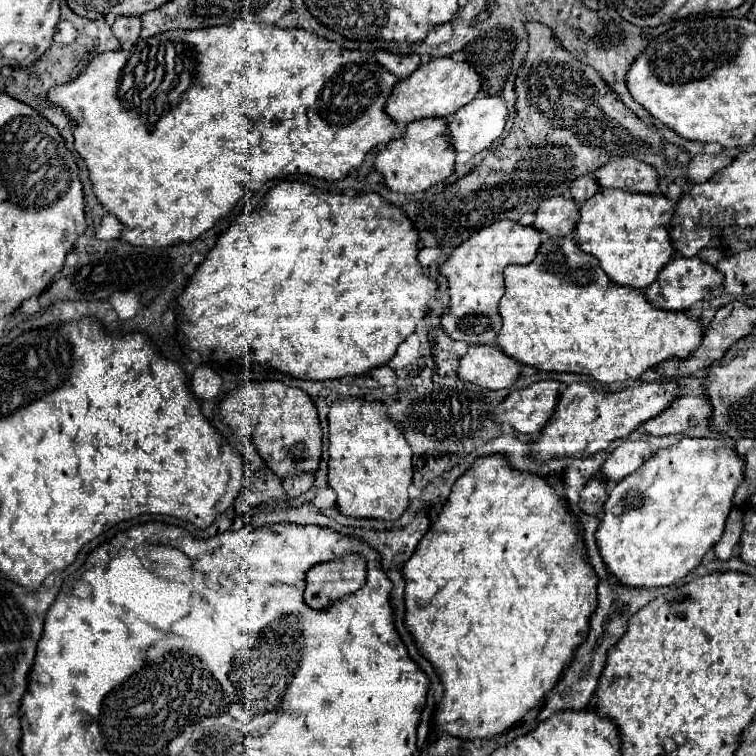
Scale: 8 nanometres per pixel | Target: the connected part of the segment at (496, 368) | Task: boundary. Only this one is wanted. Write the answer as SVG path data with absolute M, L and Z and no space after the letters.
M475 345L459 359L457 377L467 383L475 383L483 389L505 389L519 377L521 365L513 365L509 357L497 353L497 345Z

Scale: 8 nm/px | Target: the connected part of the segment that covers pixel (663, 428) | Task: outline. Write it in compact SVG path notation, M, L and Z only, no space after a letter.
M679 395L657 417L651 417L641 425L647 435L681 435L689 427L699 425L709 417L711 409L703 395Z

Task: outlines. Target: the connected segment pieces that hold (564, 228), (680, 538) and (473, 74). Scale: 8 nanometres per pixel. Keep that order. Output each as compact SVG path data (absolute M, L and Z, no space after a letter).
M553 197L541 201L535 211L533 227L551 237L569 237L579 217L579 205L565 197Z
M681 439L673 449L655 453L641 469L615 483L609 489L601 523L595 531L601 559L617 583L623 587L651 589L669 587L689 575L703 555L721 539L725 519L731 511L731 499L741 485L741 459L735 451L735 441L729 439Z
M437 57L425 65L419 65L407 79L397 81L387 103L385 113L393 117L397 125L407 125L417 119L447 119L459 107L473 101L481 91L483 77L469 63L455 63L451 57Z

